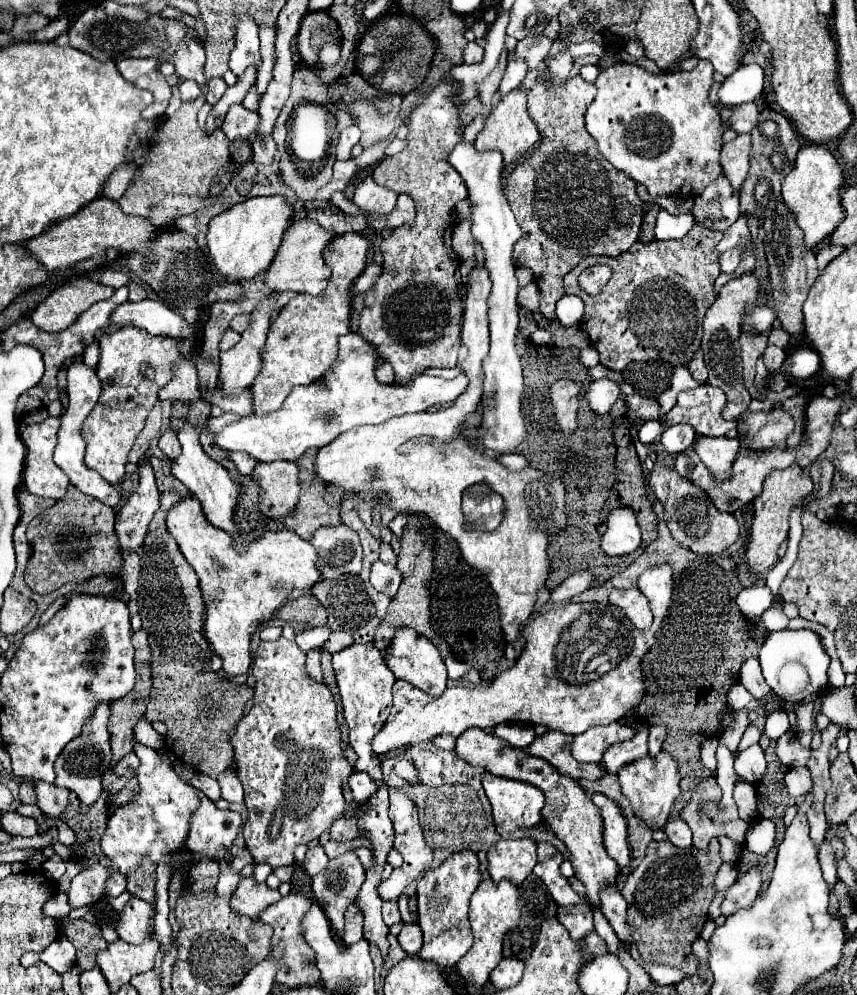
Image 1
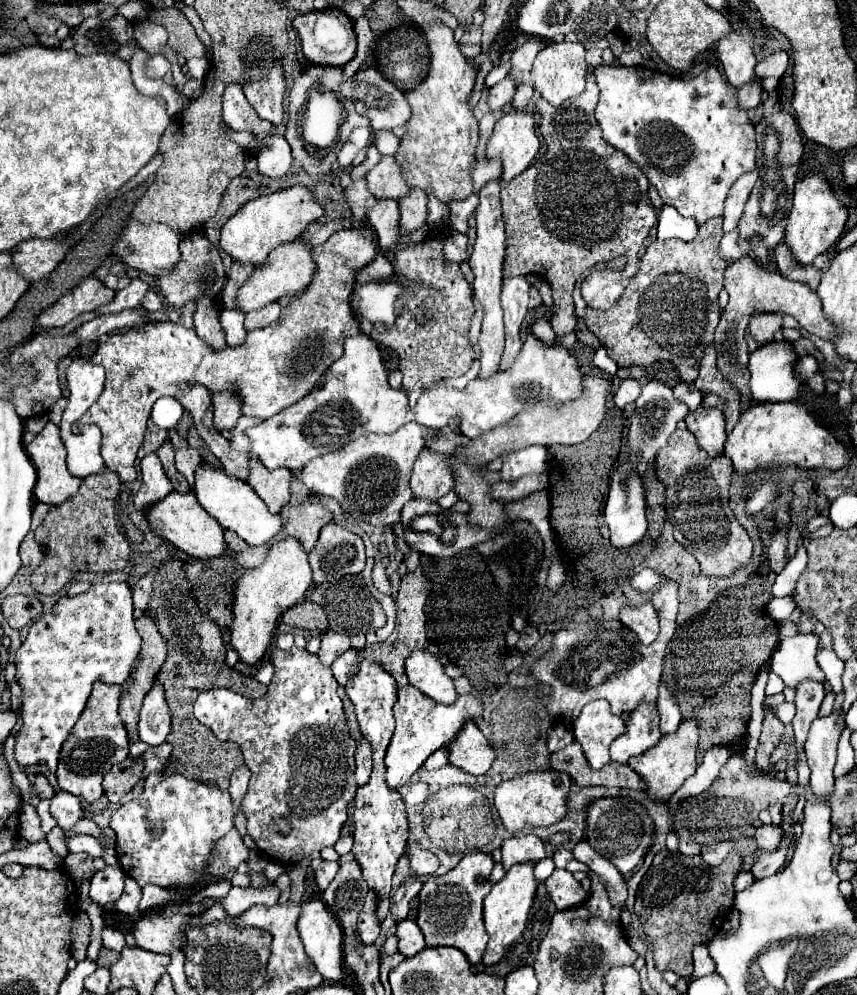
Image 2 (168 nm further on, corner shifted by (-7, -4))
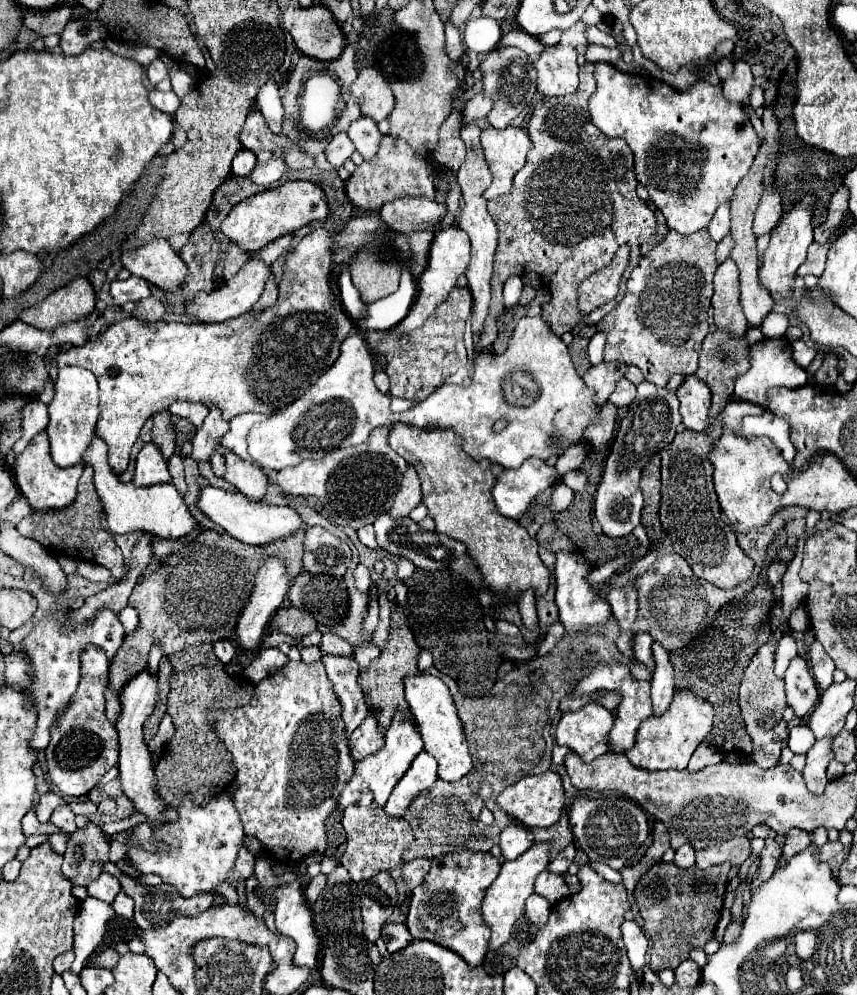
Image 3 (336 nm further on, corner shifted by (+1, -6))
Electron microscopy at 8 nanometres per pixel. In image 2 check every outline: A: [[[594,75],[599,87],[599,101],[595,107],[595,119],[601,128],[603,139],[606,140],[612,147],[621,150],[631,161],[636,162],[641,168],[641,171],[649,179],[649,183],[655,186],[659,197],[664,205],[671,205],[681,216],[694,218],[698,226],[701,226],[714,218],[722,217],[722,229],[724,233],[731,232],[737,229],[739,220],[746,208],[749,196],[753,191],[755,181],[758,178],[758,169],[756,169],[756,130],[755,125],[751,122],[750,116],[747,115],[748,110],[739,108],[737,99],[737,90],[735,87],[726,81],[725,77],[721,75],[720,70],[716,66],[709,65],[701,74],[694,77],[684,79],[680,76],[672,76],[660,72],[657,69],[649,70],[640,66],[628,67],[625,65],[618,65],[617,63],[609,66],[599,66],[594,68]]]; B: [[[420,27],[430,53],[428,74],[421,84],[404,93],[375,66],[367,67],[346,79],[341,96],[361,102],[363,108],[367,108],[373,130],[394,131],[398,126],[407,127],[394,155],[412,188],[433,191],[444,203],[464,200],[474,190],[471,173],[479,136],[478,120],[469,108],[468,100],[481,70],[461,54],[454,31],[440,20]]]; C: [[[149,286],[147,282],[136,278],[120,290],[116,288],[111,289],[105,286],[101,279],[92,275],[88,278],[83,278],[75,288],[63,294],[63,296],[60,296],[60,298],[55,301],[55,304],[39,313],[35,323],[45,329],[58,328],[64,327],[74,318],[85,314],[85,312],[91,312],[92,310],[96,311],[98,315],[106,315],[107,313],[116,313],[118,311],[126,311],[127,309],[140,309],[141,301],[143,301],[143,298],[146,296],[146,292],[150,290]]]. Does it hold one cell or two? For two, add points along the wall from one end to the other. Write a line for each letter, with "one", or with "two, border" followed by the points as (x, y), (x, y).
A: two, border (755, 169), (753, 168), (743, 173), (730, 186), (723, 202), (722, 216)
B: two, border (405, 93), (410, 115), (404, 125)
C: two, border (115, 289), (112, 300), (100, 305), (96, 310)

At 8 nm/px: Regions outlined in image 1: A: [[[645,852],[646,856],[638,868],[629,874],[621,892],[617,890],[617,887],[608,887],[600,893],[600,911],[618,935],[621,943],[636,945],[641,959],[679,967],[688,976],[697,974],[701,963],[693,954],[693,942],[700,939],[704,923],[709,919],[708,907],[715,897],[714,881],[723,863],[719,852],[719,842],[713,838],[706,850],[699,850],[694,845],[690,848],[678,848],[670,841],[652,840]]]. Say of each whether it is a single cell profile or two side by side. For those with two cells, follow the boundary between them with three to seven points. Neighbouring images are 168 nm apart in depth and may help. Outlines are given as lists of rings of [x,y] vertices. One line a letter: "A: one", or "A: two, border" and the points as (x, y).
A: two, border (621, 892), (627, 904), (626, 920), (634, 932), (634, 943)

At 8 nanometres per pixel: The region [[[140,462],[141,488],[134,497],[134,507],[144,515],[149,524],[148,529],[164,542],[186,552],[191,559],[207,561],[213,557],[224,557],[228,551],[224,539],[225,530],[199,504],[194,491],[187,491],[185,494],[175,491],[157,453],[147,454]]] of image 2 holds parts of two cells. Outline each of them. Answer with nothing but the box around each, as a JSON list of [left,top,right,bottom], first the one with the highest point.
[[134,453,174,515],[144,489,228,561]]

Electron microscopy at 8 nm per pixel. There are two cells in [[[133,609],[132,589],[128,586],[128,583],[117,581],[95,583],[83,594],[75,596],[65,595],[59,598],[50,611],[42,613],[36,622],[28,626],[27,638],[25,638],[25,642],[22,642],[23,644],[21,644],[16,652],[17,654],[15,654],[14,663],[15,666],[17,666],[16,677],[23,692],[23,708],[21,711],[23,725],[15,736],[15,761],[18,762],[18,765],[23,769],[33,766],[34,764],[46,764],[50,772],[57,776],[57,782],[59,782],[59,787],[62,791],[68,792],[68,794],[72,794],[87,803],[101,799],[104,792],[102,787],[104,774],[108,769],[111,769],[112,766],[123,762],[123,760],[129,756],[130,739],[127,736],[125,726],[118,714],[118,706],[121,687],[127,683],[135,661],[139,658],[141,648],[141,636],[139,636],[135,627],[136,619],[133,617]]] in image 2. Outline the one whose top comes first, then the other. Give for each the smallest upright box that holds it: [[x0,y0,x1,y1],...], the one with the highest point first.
[[14,583,141,773],[54,681,130,803]]

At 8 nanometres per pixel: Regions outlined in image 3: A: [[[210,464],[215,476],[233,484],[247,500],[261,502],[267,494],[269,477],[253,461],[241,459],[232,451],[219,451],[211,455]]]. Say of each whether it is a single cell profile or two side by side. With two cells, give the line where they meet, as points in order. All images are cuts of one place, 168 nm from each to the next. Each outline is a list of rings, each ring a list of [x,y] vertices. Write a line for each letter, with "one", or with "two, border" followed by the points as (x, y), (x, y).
A: two, border (223, 451), (224, 464), (224, 477)

